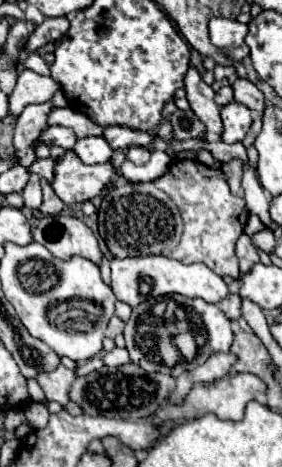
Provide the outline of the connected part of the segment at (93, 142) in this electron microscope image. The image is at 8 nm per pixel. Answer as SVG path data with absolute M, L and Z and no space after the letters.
M86 136L78 140L78 144L74 146L74 152L78 152L84 164L100 164L112 158L114 148L106 142L104 136Z

